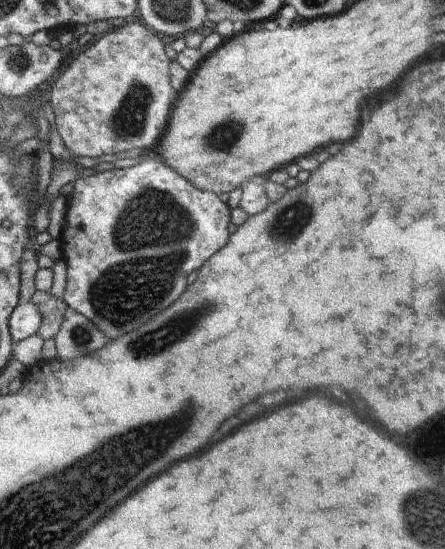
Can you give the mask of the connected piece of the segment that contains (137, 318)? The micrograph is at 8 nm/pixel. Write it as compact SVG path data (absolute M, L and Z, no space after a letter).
M150 154L148 160L142 161L134 167L126 169L114 169L95 173L90 177L79 179L74 186L74 191L69 195L70 209L67 217L66 228L63 231L62 247L64 259L68 264L68 289L64 299L68 304L80 313L86 314L93 319L111 338L121 338L129 330L137 330L151 322L157 314L173 306L187 290L189 290L189 272L197 272L207 264L217 253L222 251L232 237L231 230L231 210L228 203L221 200L219 193L201 190L195 183L179 174L174 168L165 163L158 154Z

